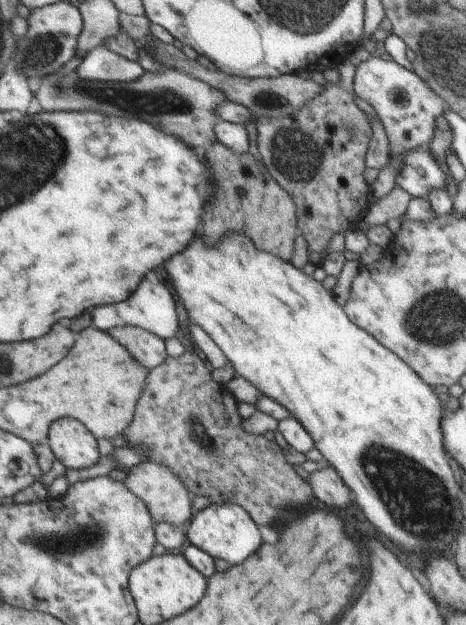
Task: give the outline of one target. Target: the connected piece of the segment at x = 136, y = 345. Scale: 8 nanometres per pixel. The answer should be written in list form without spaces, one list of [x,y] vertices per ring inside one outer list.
[[[121,326],[107,330],[124,348],[148,370],[162,364],[168,357],[164,340],[137,326]]]

